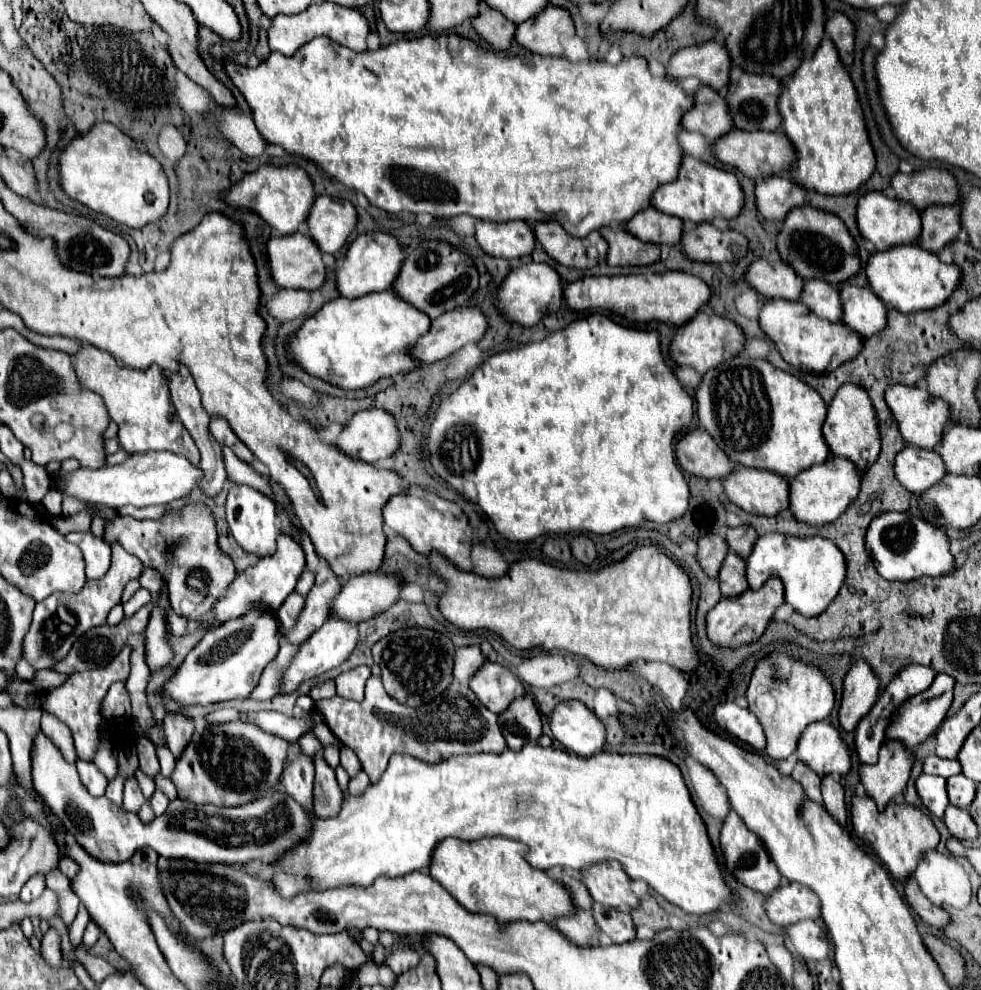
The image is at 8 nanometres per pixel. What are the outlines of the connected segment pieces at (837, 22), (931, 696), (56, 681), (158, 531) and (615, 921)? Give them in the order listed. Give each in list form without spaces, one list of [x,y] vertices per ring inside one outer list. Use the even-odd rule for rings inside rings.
[[[834,13],[832,17],[826,19],[824,31],[830,37],[830,41],[834,43],[842,65],[848,67],[852,63],[852,55],[854,55],[854,25],[852,25],[852,21],[842,13]]]
[[[938,673],[934,683],[926,691],[922,691],[920,695],[904,701],[904,705],[900,705],[900,709],[896,711],[896,715],[892,717],[892,721],[886,729],[888,733],[886,733],[884,741],[900,741],[900,743],[904,743],[906,749],[914,751],[942,723],[942,719],[944,719],[944,715],[946,715],[946,711],[952,703],[952,689],[954,689],[952,677],[948,677],[946,673]]]
[[[44,669],[44,671],[36,671],[34,685],[36,685],[40,691],[46,691],[46,689],[64,685],[66,681],[68,681],[68,675],[64,675],[64,673],[56,673],[56,671],[52,671],[52,669]]]
[[[198,503],[198,505],[184,505],[178,511],[164,513],[162,519],[144,519],[138,521],[134,517],[116,517],[112,525],[106,523],[104,539],[108,543],[120,541],[120,545],[135,555],[144,566],[156,569],[168,581],[168,595],[172,609],[190,619],[202,617],[212,609],[216,597],[234,581],[236,569],[232,559],[220,551],[216,543],[216,523],[212,511]],[[168,543],[174,543],[172,559],[166,559],[164,553],[168,551]]]
[[[600,903],[592,905],[592,915],[602,933],[606,933],[612,943],[628,943],[636,939],[636,929],[628,909],[612,909]]]

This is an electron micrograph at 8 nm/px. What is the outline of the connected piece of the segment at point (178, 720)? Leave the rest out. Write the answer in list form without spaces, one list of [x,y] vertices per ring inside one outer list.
[[[170,715],[164,719],[164,739],[166,739],[166,747],[172,751],[172,755],[178,759],[186,745],[192,739],[194,733],[194,721],[186,719],[186,717],[178,717],[178,715]]]

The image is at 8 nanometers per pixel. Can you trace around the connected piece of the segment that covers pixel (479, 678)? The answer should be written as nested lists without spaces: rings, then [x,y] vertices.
[[[486,661],[474,673],[474,677],[470,679],[470,689],[492,713],[500,713],[500,709],[504,709],[504,705],[508,705],[512,697],[526,693],[520,679],[508,667],[490,661]]]

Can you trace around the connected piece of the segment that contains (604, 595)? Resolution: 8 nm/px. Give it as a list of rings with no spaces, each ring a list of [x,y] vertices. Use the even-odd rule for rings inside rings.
[[[640,547],[624,561],[608,565],[596,573],[558,569],[536,559],[524,559],[510,565],[506,575],[486,579],[448,565],[448,561],[438,553],[428,555],[428,567],[444,581],[446,587],[438,595],[438,609],[442,617],[458,629],[494,631],[520,651],[562,649],[572,655],[586,657],[604,669],[620,669],[620,665],[628,665],[638,659],[668,663],[680,671],[692,671],[698,667],[698,657],[690,639],[690,577],[668,555],[660,553],[658,547]]]

